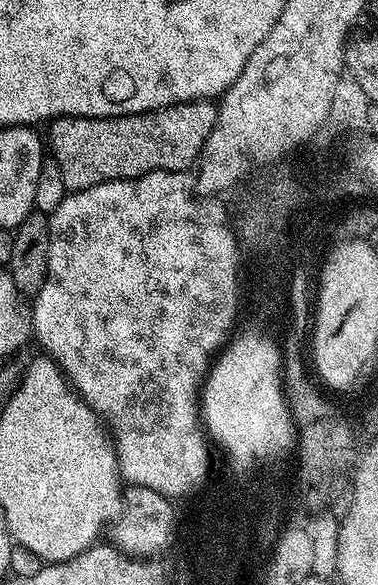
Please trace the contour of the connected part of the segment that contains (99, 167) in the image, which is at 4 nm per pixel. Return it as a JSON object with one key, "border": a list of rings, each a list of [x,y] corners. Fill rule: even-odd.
{"border":[[[210,100],[186,101],[164,109],[150,109],[147,113],[134,113],[124,117],[57,117],[50,122],[49,153],[61,167],[61,179],[69,191],[97,187],[110,181],[131,181],[153,171],[182,173],[190,170],[203,154],[205,143],[213,131],[217,108]]]}

